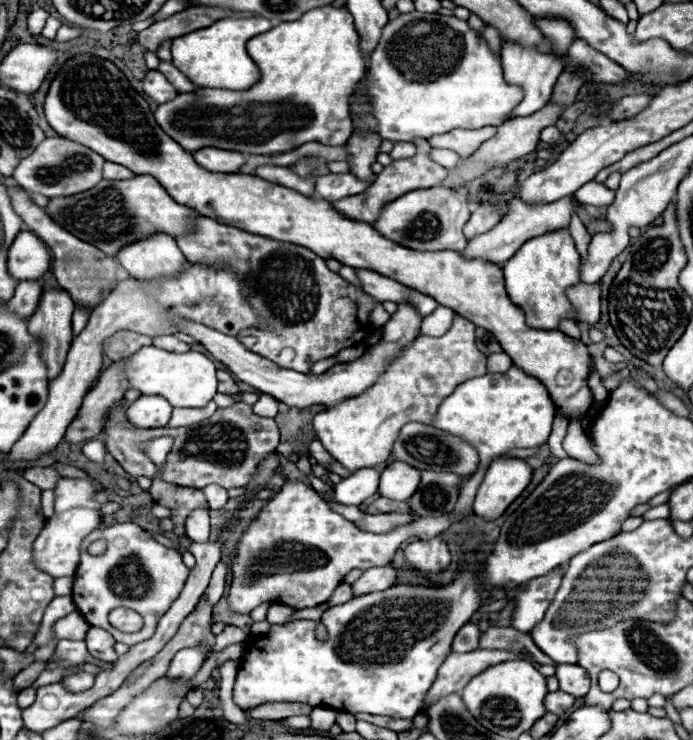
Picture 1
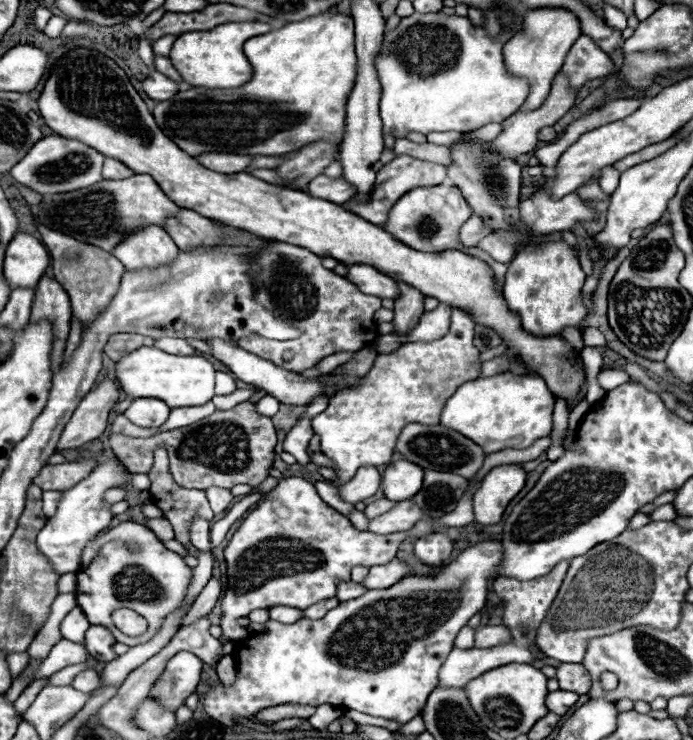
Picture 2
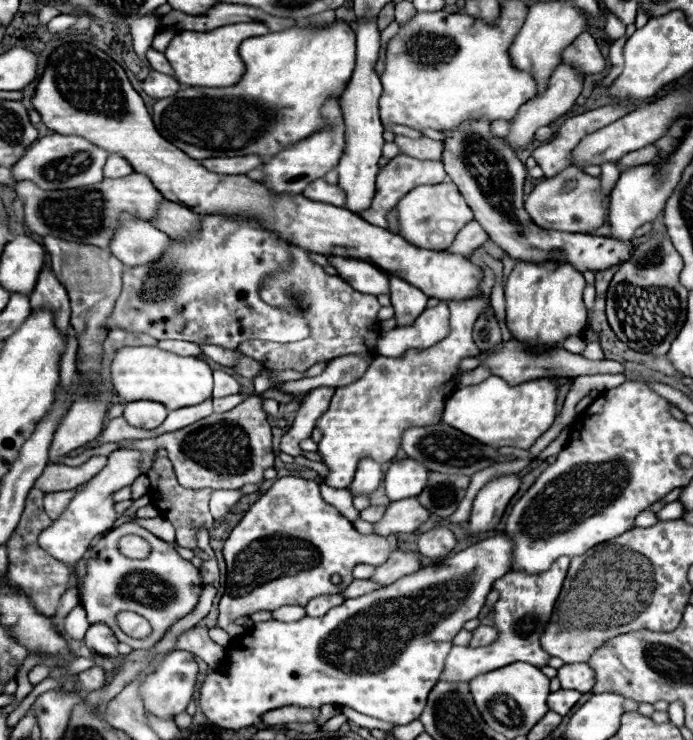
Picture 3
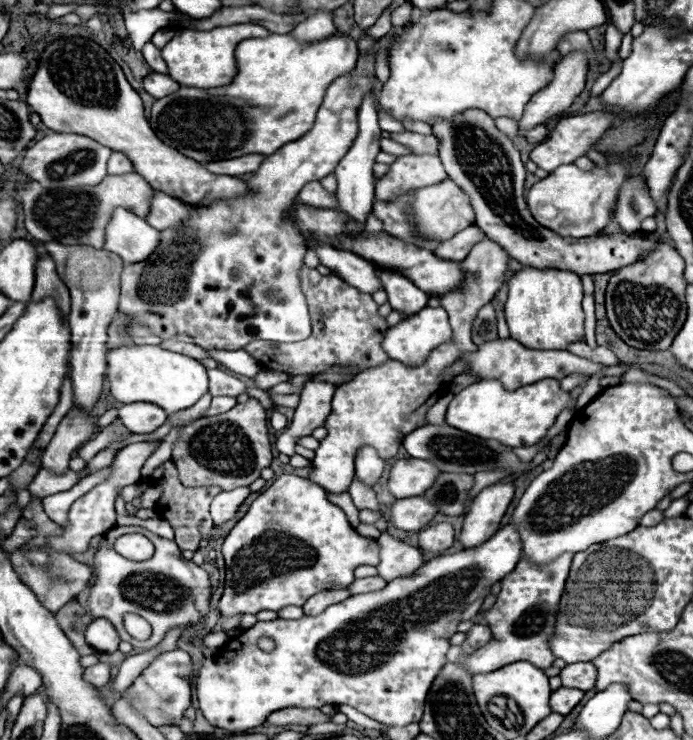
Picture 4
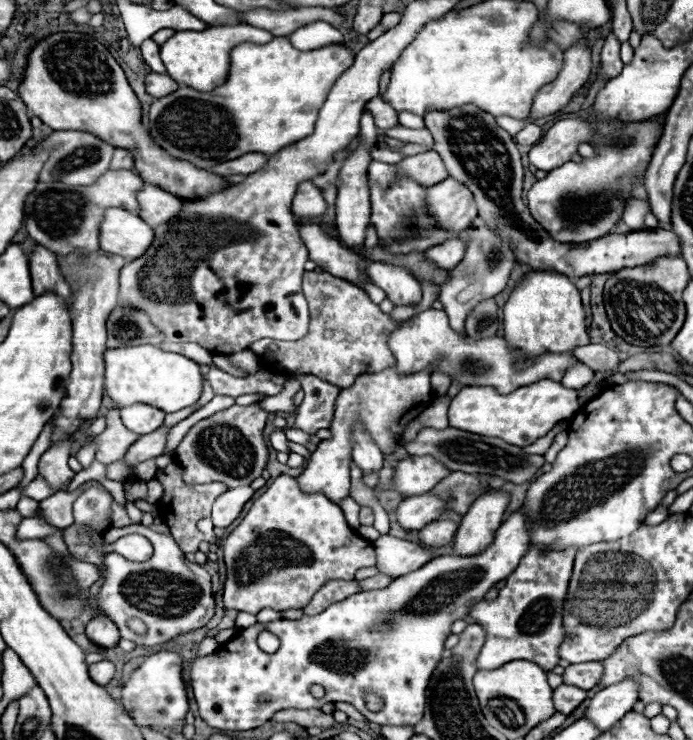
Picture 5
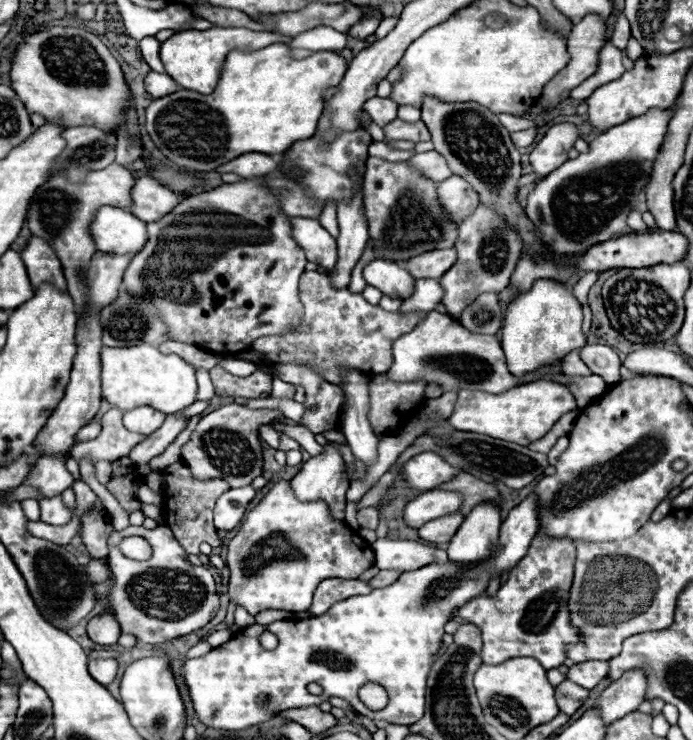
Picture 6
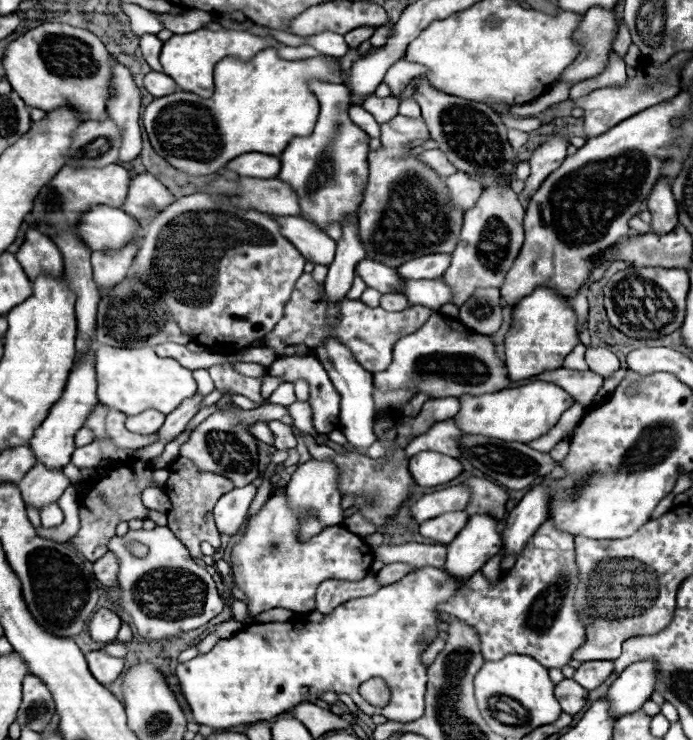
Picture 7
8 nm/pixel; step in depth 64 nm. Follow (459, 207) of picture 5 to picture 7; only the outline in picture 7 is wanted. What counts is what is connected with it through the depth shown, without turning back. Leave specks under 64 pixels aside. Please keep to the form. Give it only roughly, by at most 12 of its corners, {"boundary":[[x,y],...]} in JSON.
{"boundary":[[464,172],[448,176],[452,204],[470,210],[482,194]]}

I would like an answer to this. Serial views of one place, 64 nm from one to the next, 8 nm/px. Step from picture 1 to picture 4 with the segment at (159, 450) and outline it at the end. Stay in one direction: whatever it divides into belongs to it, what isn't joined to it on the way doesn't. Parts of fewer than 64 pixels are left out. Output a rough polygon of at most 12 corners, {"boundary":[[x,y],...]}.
{"boundary":[[168,460],[152,474],[162,480],[156,504],[182,550],[198,550],[200,522],[212,530],[210,502],[222,488],[180,484]]}

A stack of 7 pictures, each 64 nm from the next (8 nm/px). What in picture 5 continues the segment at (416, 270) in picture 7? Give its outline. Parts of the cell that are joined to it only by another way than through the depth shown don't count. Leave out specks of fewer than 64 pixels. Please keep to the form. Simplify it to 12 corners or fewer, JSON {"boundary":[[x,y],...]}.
{"boundary":[[460,238],[426,250],[438,268],[454,268],[464,256]]}

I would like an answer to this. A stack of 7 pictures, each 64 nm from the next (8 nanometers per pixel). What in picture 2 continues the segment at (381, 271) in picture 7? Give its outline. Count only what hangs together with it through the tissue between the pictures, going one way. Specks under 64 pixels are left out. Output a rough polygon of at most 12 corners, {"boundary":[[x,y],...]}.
{"boundary":[[398,284],[394,332],[406,334],[424,314],[424,294]]}

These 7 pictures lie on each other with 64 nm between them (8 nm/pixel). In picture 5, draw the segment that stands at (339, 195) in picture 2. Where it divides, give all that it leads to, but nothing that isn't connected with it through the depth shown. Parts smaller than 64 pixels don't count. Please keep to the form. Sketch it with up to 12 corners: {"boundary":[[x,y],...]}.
{"boundary":[[312,182],[298,186],[290,210],[318,218],[326,200]]}

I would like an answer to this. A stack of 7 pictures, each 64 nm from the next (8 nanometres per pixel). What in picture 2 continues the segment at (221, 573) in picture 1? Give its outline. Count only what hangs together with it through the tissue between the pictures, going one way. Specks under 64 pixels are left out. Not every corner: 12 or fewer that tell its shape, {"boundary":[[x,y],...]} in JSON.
{"boundary":[[210,580],[186,612],[180,626],[210,614],[218,596],[220,582]]}

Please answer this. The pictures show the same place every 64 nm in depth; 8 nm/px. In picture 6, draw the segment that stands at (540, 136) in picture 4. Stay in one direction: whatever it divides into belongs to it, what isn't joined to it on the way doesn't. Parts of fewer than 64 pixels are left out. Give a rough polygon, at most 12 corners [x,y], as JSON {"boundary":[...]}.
{"boundary":[[536,130],[512,132],[516,148],[530,146]]}

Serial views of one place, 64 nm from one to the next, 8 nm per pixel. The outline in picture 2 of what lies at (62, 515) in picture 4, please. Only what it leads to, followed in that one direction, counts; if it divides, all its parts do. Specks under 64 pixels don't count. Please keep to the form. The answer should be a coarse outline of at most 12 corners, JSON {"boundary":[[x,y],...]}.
{"boundary":[[44,492],[44,514],[56,514],[62,492]]}

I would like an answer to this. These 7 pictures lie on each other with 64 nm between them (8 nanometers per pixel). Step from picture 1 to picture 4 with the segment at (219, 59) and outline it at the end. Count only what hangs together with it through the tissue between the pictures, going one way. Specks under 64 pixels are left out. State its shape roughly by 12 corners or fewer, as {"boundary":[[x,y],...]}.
{"boundary":[[258,24],[182,28],[162,48],[182,86],[226,86],[234,48],[270,32]]}

